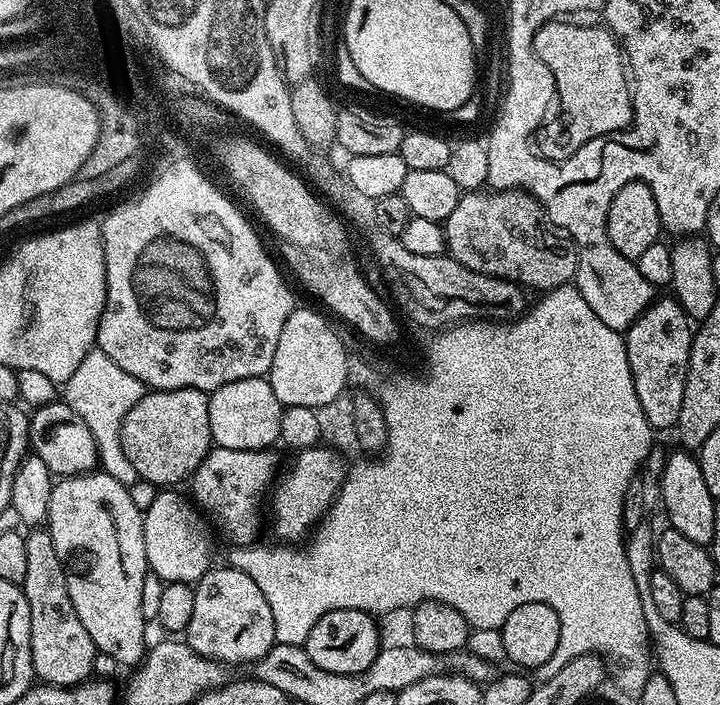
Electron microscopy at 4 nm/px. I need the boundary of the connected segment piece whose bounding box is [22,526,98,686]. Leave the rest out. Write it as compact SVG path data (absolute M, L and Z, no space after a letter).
M36 526L24 536L26 542L26 578L24 597L30 606L30 650L32 671L37 681L57 686L83 684L93 675L98 653L94 642L75 613L67 592L66 574L54 548L49 531Z

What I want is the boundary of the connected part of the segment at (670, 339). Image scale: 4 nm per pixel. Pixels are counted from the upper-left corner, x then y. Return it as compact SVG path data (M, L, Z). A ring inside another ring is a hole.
M656 298L627 328L624 345L630 374L634 378L634 390L638 394L638 402L642 402L642 414L646 414L646 422L654 430L675 429L678 414L682 414L682 394L686 394L693 335L693 325L683 306L674 298Z

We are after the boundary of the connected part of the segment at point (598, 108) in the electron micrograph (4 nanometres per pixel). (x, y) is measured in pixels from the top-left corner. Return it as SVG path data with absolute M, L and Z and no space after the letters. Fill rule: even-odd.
M554 18L544 24L534 34L530 45L537 60L543 62L546 70L554 78L554 95L560 103L560 117L543 125L539 129L539 155L546 160L557 162L570 158L586 142L599 136L608 136L611 132L623 132L632 123L634 109L632 106L632 90L630 76L626 71L626 57L616 39L607 27L591 28L588 24L567 24L564 18Z

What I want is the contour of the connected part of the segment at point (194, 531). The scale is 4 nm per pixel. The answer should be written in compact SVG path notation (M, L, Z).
M157 491L154 502L143 511L148 571L153 572L165 584L195 585L213 567L213 533L199 507L187 495L179 496L176 492L179 491Z

